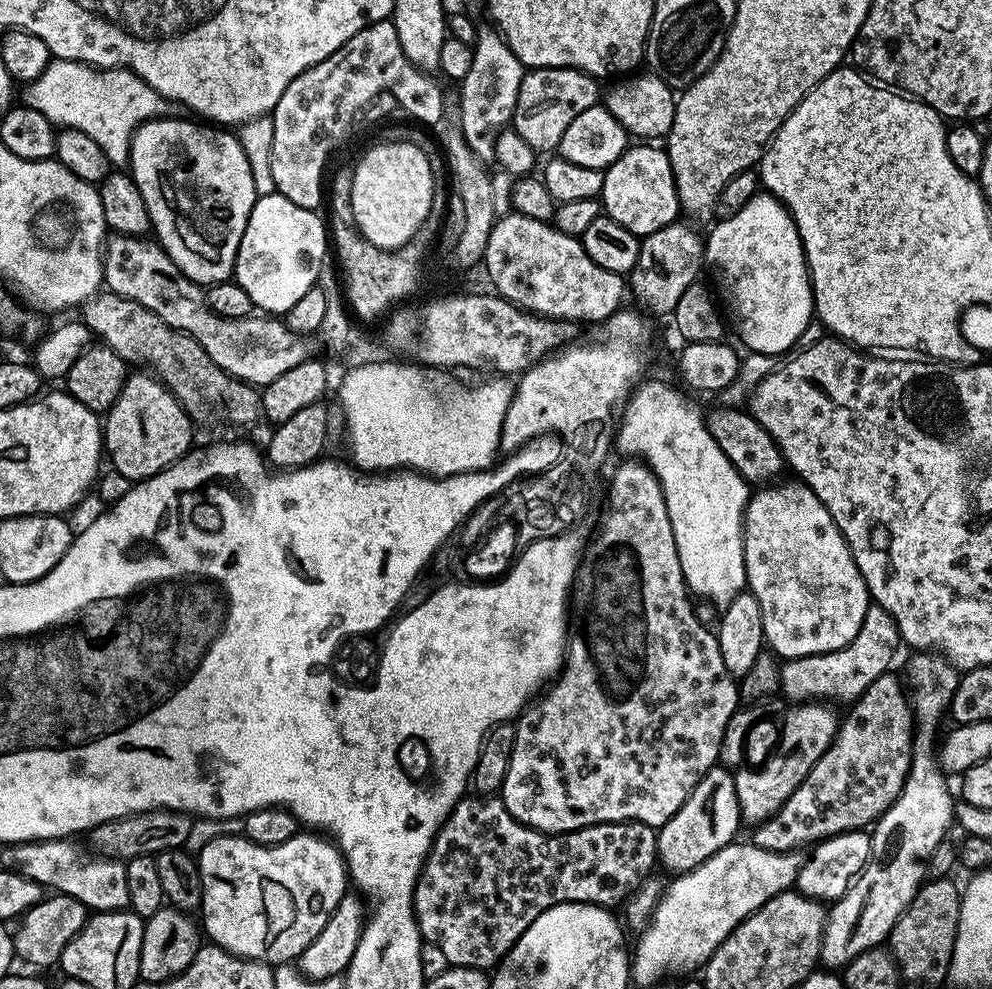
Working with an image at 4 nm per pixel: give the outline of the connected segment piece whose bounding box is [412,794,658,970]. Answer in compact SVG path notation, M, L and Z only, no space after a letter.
M465 795L464 799L453 806L452 813L446 817L443 826L438 830L432 843L432 849L428 851L424 868L420 871L419 878L416 879L416 889L412 895L412 909L416 911L416 924L420 927L421 937L427 943L438 946L438 950L442 950L442 954L446 954L446 962L451 967L495 969L505 954L518 942L518 938L522 938L522 934L526 934L530 922L534 922L534 918L538 918L538 914L559 904L616 906L627 900L645 880L653 875L652 867L657 867L656 834L657 829L637 820L623 820L617 824L595 824L573 832L539 832L515 820L510 814L510 810L506 810L504 801L500 799L499 795Z

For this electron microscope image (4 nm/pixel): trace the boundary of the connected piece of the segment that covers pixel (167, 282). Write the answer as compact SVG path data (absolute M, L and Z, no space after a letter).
M109 235L104 246L104 284L107 291L130 298L158 314L166 326L190 334L190 338L210 354L214 366L245 384L269 384L278 374L286 374L286 370L298 366L298 362L309 359L308 344L304 341L307 339L291 332L283 319L265 318L260 314L222 318L214 314L204 297L205 289L186 278L155 239Z

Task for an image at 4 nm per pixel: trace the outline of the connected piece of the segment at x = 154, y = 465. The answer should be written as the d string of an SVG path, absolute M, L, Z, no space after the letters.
M132 374L103 421L104 452L107 459L108 456L112 459L117 474L125 476L128 482L148 480L181 460L193 447L192 427L192 417L185 412L176 395L165 384L151 374Z

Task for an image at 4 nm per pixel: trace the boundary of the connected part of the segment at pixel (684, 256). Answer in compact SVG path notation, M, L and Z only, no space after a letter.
M680 223L662 226L662 230L654 230L654 234L641 239L638 262L634 262L630 273L630 296L641 304L639 307L645 313L657 312L658 315L667 317L678 306L678 298L686 294L686 286L701 279L700 268L702 272L705 267L705 237L699 236L696 233L699 231L691 223Z

